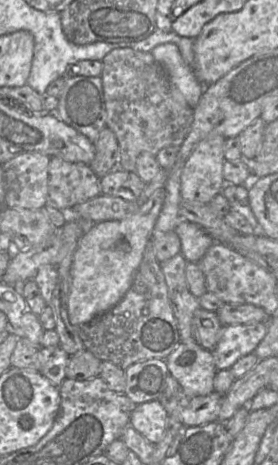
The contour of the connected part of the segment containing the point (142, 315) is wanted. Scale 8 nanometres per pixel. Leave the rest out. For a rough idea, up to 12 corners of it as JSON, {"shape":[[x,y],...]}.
{"shape":[[149,241],[121,301],[78,333],[124,370],[181,343]]}

